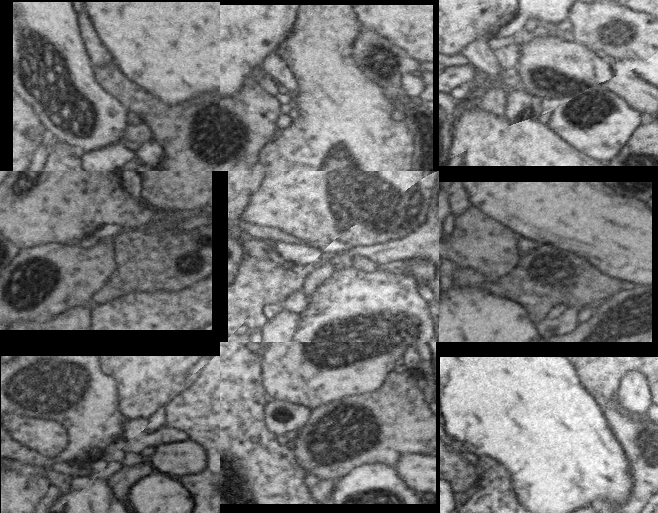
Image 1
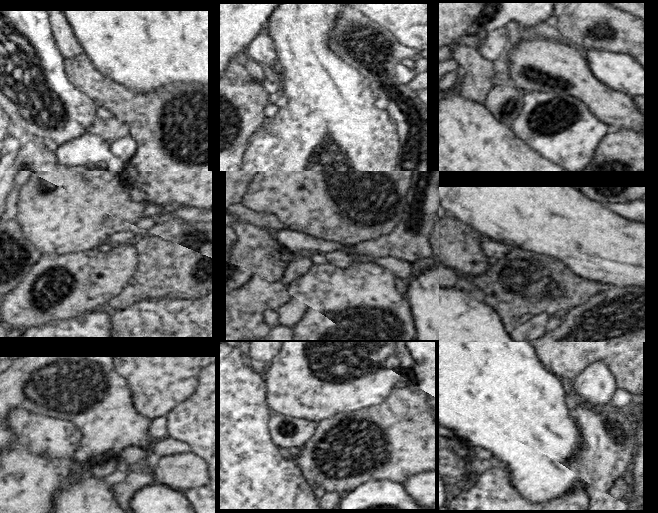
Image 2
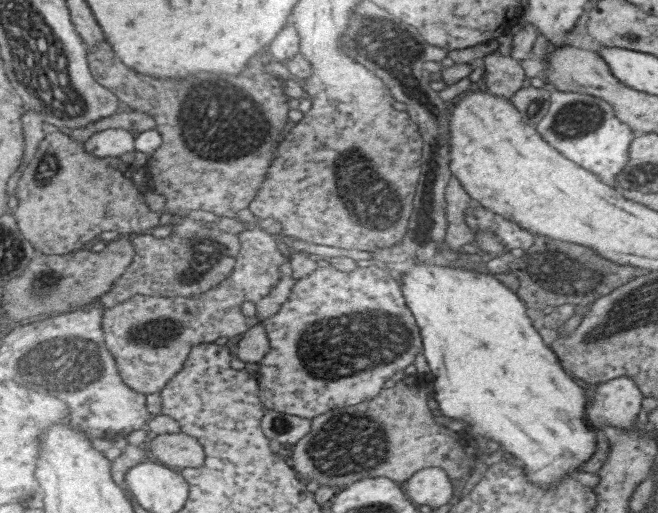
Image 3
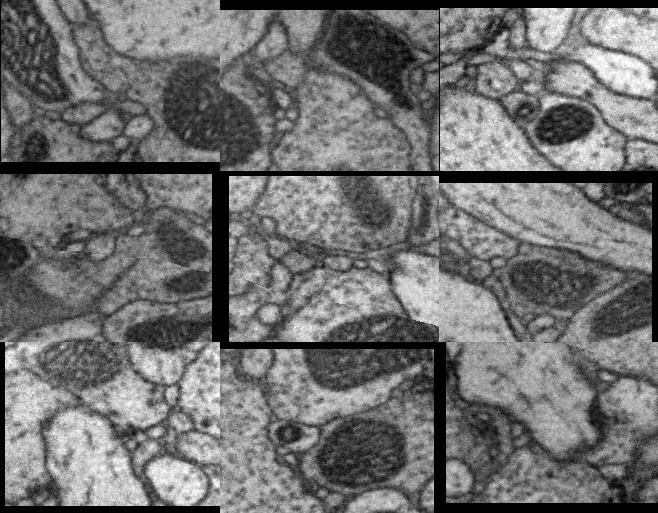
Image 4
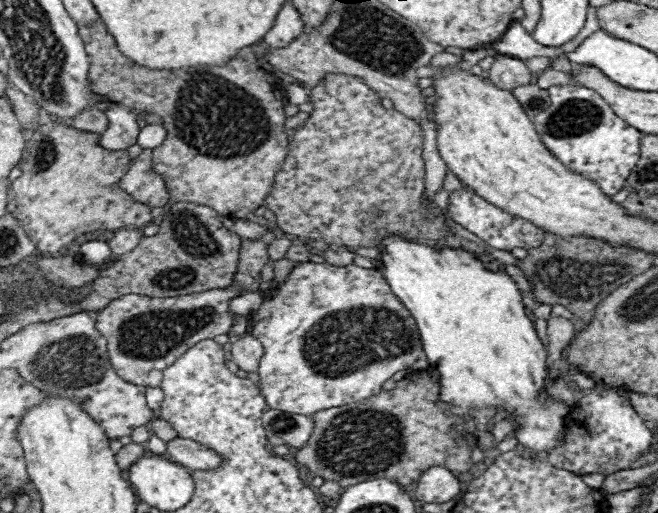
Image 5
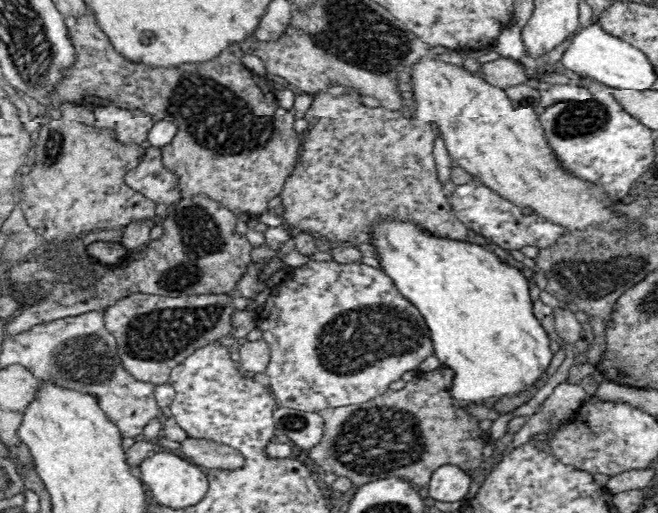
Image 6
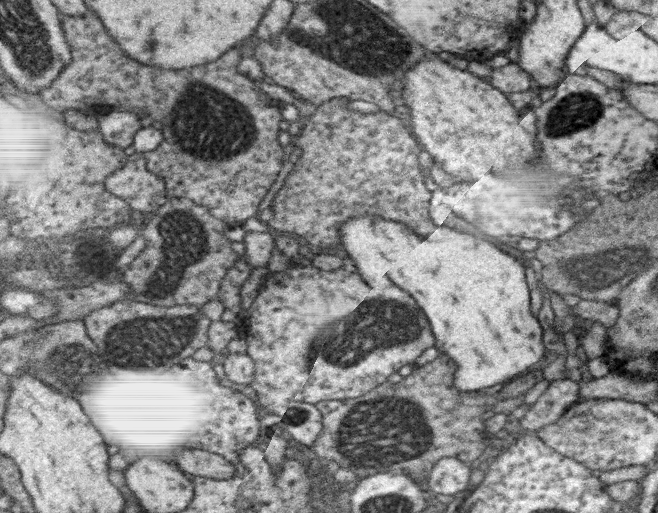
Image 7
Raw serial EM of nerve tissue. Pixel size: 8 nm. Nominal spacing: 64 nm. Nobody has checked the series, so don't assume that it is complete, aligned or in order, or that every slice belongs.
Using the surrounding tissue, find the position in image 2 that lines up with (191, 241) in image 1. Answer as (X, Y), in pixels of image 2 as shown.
(187, 237)

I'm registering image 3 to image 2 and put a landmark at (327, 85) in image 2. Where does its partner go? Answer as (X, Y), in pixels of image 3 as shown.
(352, 87)

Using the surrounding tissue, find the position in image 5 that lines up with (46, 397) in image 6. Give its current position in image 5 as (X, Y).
(37, 398)

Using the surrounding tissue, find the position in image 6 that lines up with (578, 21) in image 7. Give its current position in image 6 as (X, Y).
(576, 14)

